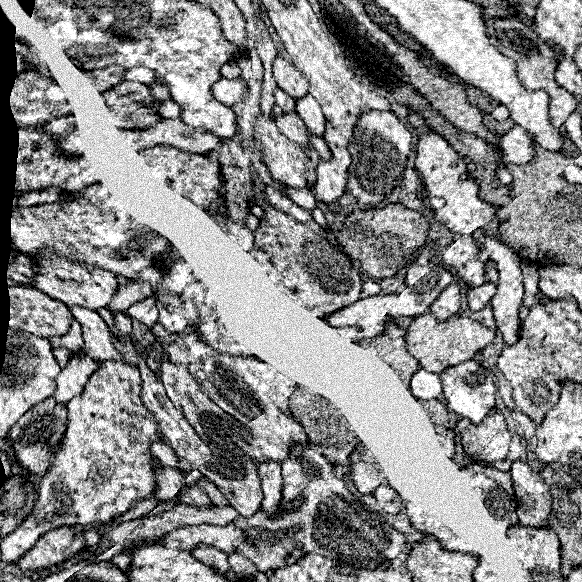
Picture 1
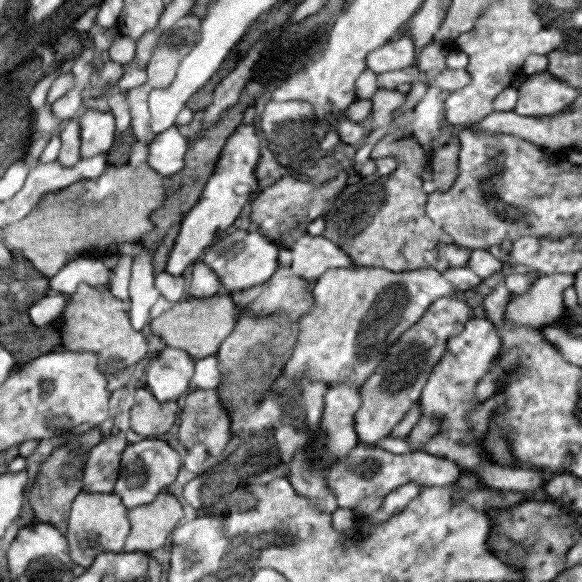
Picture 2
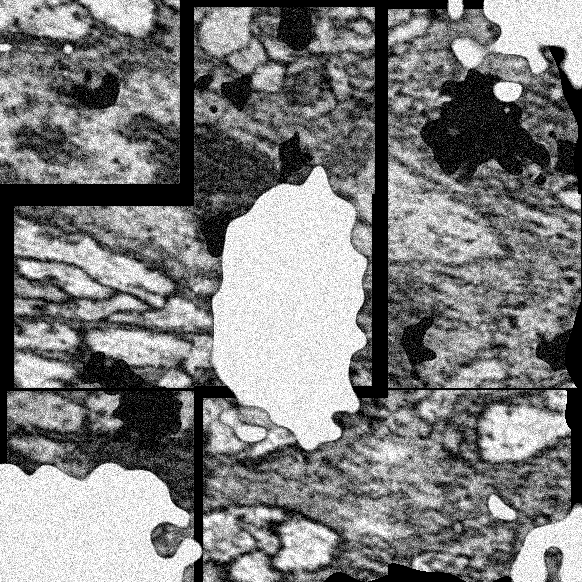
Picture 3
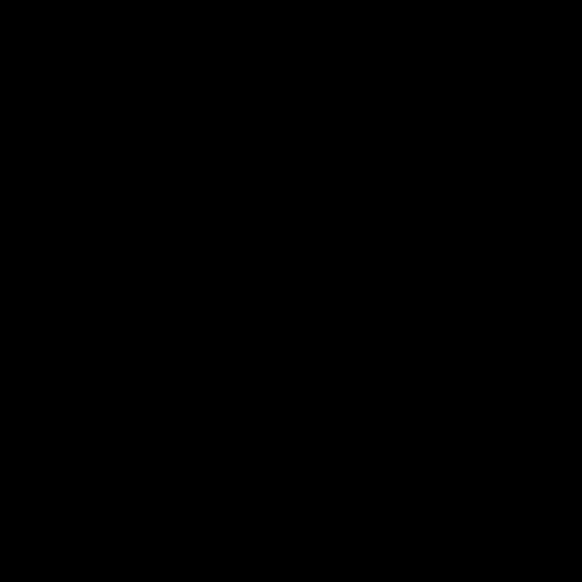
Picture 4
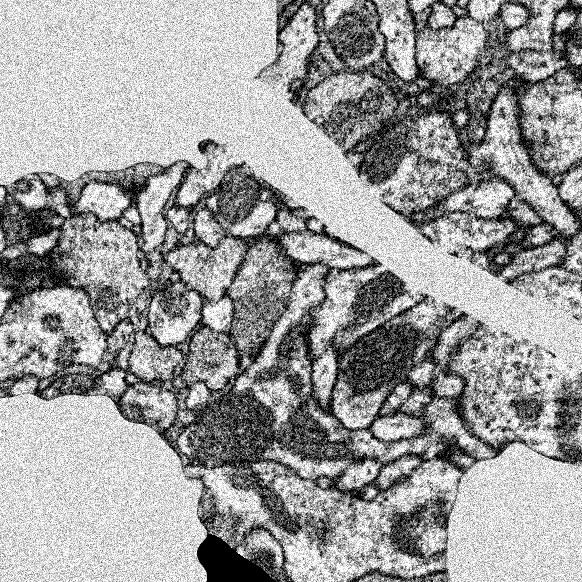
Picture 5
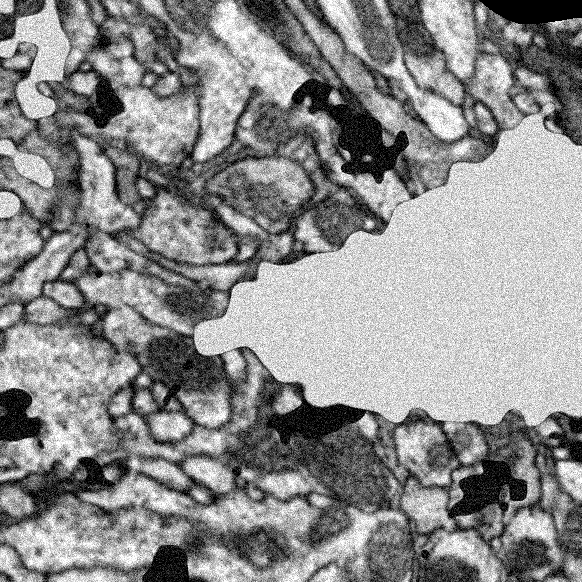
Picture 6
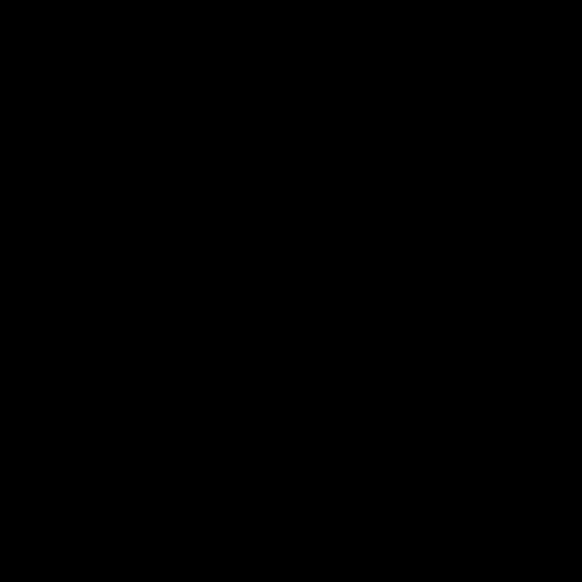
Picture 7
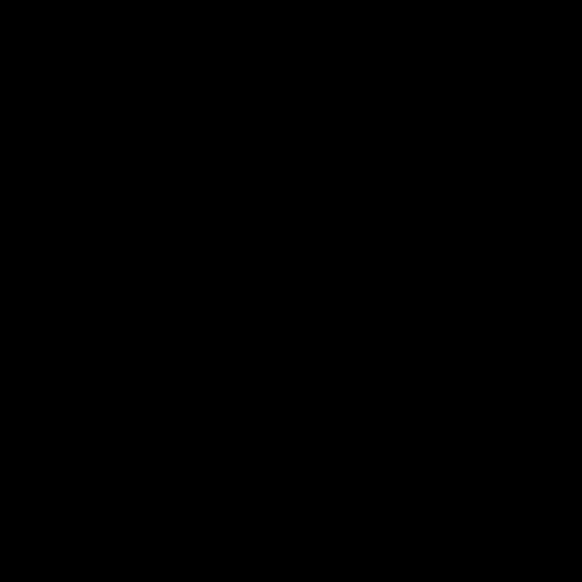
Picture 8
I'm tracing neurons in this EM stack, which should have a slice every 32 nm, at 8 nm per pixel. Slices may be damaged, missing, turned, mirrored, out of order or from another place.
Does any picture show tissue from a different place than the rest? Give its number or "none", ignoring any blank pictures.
3

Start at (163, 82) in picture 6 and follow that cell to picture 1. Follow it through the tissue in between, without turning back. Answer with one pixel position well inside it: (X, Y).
(293, 127)

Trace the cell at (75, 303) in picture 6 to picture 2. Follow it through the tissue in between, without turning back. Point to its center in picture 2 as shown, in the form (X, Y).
(517, 284)

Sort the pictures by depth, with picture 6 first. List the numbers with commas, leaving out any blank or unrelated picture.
6, 5, 1, 2

